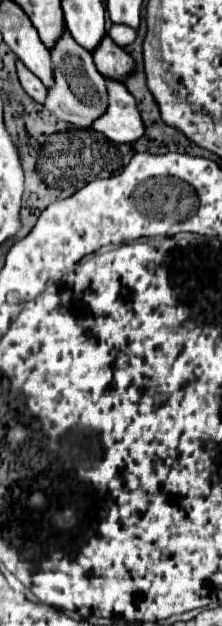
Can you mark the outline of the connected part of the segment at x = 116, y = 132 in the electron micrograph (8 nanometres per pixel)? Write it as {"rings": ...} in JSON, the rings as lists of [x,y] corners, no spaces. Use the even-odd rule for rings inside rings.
{"rings":[[[107,80],[107,90],[109,108],[101,118],[97,118],[93,128],[117,144],[131,144],[139,140],[145,134],[145,128],[141,112],[137,108],[137,100],[121,82]]]}

